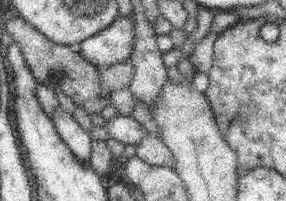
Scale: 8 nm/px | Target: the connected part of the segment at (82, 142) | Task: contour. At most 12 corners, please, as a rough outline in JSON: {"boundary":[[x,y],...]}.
{"boundary":[[70,113],[53,115],[60,139],[82,162],[91,159],[91,137]]}

